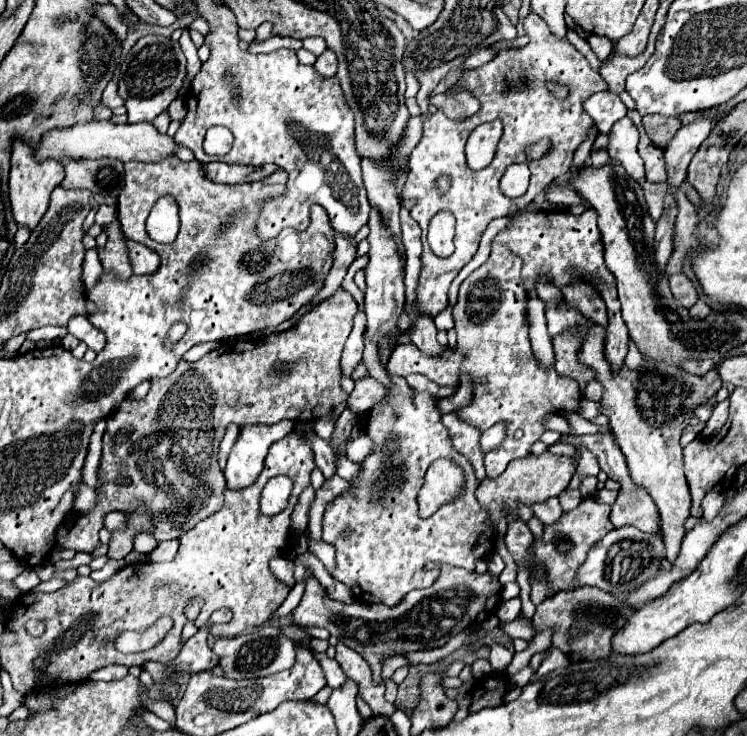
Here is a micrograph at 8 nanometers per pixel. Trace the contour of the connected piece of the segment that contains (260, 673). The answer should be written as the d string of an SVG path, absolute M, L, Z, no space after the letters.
M261 626L235 638L219 638L213 646L213 652L221 658L219 666L225 670L225 676L233 680L271 676L295 664L295 644L291 638L281 634L277 626Z

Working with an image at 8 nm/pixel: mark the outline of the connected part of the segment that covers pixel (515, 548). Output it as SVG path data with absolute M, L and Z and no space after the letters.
M521 518L511 520L509 526L507 526L507 534L505 534L505 546L507 546L507 550L511 552L511 556L515 558L517 564L521 560L527 562L525 558L527 558L531 542L533 542L533 534L527 528L527 524Z

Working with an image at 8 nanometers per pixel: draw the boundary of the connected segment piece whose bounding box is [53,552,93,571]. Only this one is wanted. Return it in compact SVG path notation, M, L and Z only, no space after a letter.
M78 552L71 560L59 560L53 563L57 570L77 569L81 565L89 565L93 555L85 552Z

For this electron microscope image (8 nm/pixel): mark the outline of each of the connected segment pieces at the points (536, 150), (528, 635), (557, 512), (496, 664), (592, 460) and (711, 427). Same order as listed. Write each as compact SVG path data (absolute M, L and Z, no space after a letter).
M539 140L537 144L531 144L527 156L529 160L539 160L541 156L545 156L545 152L549 152L549 140Z
M515 618L513 622L501 622L499 628L511 636L511 638L523 638L527 642L533 640L533 636L537 634L533 628L531 628L531 622L529 620L523 620L523 618Z
M549 498L549 500L541 502L541 504L533 504L531 510L533 510L533 514L535 514L543 524L553 524L553 522L557 522L559 516L561 516L561 504L559 504L557 498Z
M491 646L489 662L491 662L491 666L493 666L493 670L495 670L495 672L501 672L501 670L505 670L505 668L509 666L509 662L511 662L513 654L511 654L507 648L503 648L503 646L495 646L495 648L497 648L497 650L493 652L493 646Z
M583 448L583 450L581 450L581 462L579 462L579 466L577 466L577 474L573 476L573 480L571 480L569 488L579 486L579 480L581 480L581 476L583 476L583 474L591 474L591 476L597 476L597 474L599 474L597 458L595 458L587 448Z
M729 400L719 402L719 404L715 406L711 420L707 422L707 426L705 426L705 428L701 430L701 434L699 434L699 440L713 438L713 436L717 436L717 432L721 432L723 424L725 424L725 420L727 420L727 410L729 410Z

